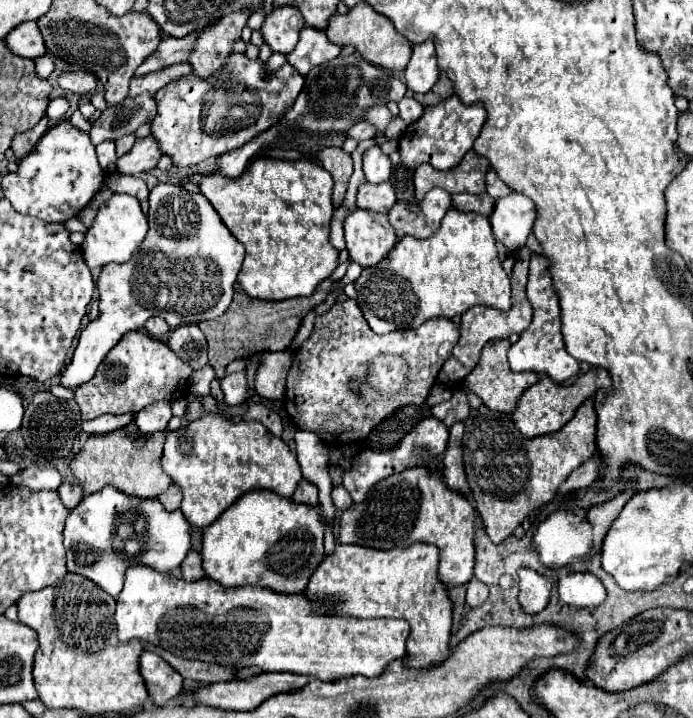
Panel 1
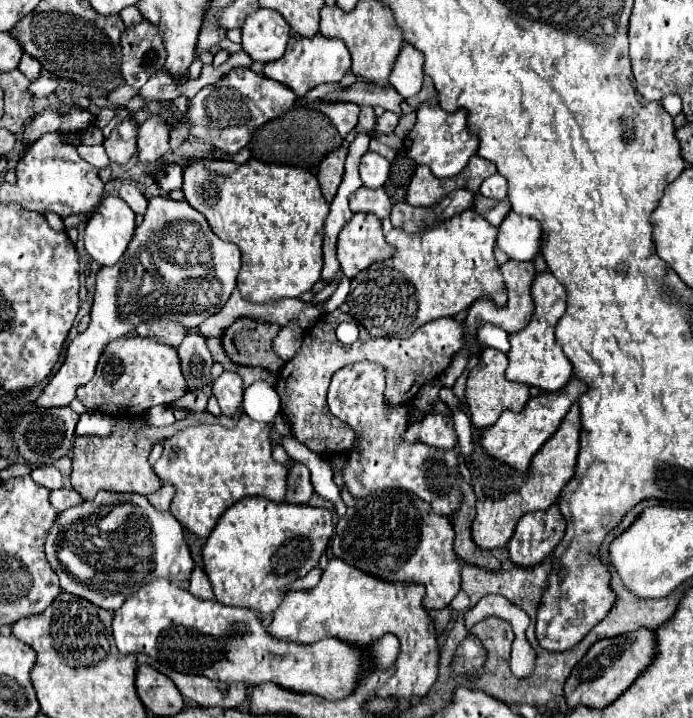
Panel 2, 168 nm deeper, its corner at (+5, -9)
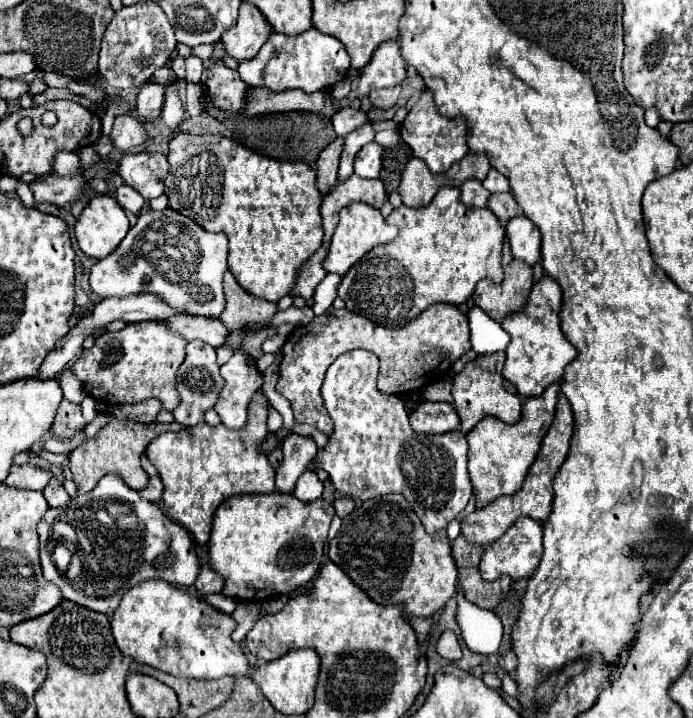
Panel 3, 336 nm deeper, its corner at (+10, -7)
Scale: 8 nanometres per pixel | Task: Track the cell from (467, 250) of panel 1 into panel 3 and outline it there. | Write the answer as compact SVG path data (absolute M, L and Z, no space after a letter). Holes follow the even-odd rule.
M442 187L430 205L412 209L398 207L388 217L388 225L396 225L400 229L398 237L386 245L374 247L368 251L350 271L342 277L342 285L338 289L338 297L346 303L346 309L368 317L374 321L378 317L382 327L404 327L422 311L426 311L434 303L452 303L460 305L470 299L478 281L490 279L494 283L502 283L502 265L500 265L500 249L504 241L504 225L490 209L466 207L460 203L460 191L456 187Z

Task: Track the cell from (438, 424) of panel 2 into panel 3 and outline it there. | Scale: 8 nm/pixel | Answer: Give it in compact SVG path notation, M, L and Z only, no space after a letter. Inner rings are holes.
M422 401L410 415L410 425L422 435L442 435L456 431L460 427L460 419L450 403Z

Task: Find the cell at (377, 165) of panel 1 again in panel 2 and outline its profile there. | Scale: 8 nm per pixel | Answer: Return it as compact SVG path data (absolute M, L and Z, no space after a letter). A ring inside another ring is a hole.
M367 151L361 157L361 167L359 167L363 185L367 185L371 189L383 187L383 183L389 177L389 167L391 167L391 161L387 161L383 155L379 155L375 151Z

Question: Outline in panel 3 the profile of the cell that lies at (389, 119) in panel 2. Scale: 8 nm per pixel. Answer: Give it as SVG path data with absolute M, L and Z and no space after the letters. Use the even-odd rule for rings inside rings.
M352 107L340 109L332 119L334 119L332 125L334 125L334 131L336 131L338 137L346 137L346 133L350 133L354 129L360 129L362 125L370 123L370 117L364 111L352 109Z

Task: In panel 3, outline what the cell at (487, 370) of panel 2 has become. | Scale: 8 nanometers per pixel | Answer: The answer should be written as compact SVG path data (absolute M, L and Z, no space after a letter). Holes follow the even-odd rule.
M504 351L492 353L492 355L478 355L474 361L466 363L466 367L454 377L452 397L454 397L454 407L458 411L458 417L460 417L462 433L468 433L486 415L494 415L506 423L516 423L520 419L522 403L518 395L512 395L504 387L504 377L502 377L504 359L506 359Z

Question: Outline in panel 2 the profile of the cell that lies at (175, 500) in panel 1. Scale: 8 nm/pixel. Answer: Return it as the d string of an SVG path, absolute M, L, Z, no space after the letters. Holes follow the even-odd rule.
M165 483L159 491L151 493L147 499L149 499L149 503L153 503L155 507L159 507L159 511L167 511L169 505L171 505L173 495L175 495L175 487L169 485L169 483Z

